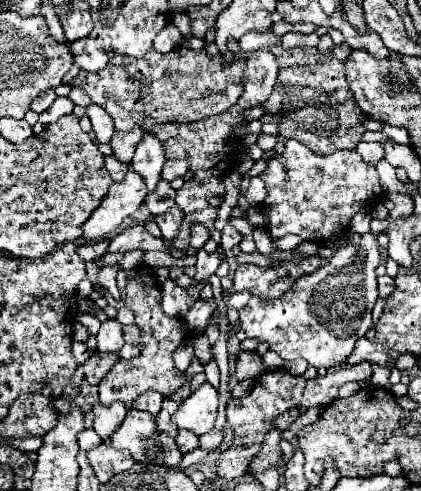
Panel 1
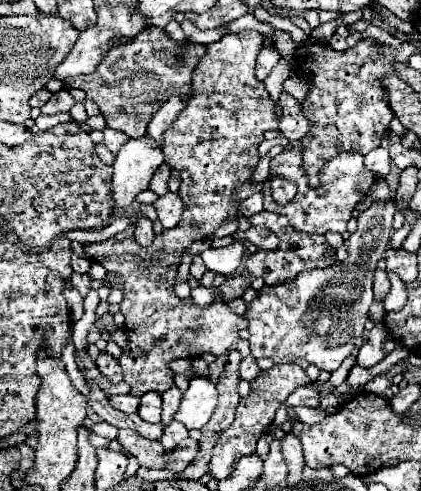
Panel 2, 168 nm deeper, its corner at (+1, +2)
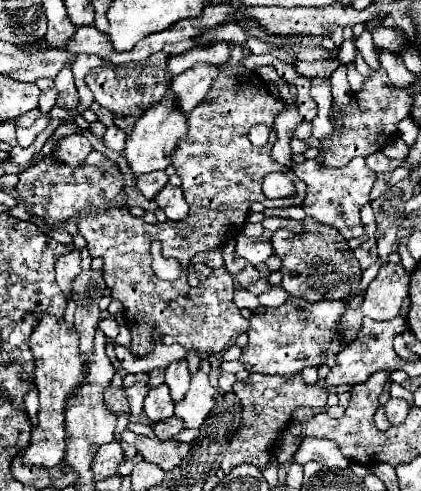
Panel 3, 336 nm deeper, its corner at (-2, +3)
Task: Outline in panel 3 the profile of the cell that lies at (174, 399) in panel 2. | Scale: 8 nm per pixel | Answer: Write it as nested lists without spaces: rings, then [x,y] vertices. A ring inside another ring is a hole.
[[[177,360],[173,362],[167,370],[165,370],[165,384],[171,390],[171,398],[173,402],[181,402],[181,398],[187,394],[189,390],[189,370],[187,370],[187,362],[185,360]]]

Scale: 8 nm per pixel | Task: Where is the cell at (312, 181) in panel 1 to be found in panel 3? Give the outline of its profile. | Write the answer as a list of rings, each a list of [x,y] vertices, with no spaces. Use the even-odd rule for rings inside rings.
[[[353,158],[343,168],[325,168],[325,166],[319,166],[317,160],[305,160],[301,164],[293,164],[291,170],[295,172],[297,178],[301,178],[307,184],[307,196],[301,206],[307,216],[311,216],[319,224],[337,228],[337,232],[347,240],[363,234],[359,208],[371,200],[369,192],[377,178],[377,174],[367,168],[363,158]]]

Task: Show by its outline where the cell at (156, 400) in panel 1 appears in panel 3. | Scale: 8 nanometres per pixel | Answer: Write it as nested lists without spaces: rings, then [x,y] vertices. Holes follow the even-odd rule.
[[[161,384],[153,390],[149,390],[149,394],[145,398],[145,414],[153,422],[161,422],[161,420],[173,416],[173,402],[171,402],[167,384]]]

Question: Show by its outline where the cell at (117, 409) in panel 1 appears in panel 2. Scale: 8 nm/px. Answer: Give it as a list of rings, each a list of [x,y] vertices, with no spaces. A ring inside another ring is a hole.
[[[114,395],[114,397],[110,397],[110,403],[112,403],[112,407],[116,407],[124,413],[136,413],[138,405],[140,405],[140,397],[136,397],[136,395]]]

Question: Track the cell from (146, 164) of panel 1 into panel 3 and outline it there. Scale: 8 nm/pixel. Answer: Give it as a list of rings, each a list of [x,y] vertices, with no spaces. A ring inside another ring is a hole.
[[[195,64],[193,68],[181,72],[171,82],[171,92],[175,94],[175,106],[181,114],[189,114],[207,94],[211,80],[217,76],[217,66]]]

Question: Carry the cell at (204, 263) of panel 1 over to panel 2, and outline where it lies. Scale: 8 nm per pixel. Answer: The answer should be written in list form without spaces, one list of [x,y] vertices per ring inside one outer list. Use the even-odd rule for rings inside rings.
[[[234,241],[232,245],[222,249],[206,249],[202,253],[202,259],[210,271],[232,275],[246,255],[248,255],[248,247],[242,241]]]

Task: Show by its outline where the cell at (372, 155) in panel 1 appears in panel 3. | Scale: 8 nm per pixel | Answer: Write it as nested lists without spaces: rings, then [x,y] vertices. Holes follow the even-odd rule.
[[[375,152],[375,154],[371,154],[371,156],[367,158],[367,166],[369,166],[373,172],[377,172],[377,174],[387,172],[387,170],[389,170],[389,164],[391,164],[391,160],[389,160],[383,152]]]

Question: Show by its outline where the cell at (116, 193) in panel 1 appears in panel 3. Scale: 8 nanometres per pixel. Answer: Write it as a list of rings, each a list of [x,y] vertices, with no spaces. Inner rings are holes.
[[[167,94],[163,98],[163,102],[145,110],[145,114],[135,124],[133,134],[129,134],[127,146],[125,146],[125,158],[127,158],[127,164],[129,164],[135,178],[139,178],[145,172],[163,170],[171,164],[171,152],[175,148],[175,142],[181,136],[185,136],[185,120],[187,120],[187,116],[183,116],[175,110],[171,94]]]

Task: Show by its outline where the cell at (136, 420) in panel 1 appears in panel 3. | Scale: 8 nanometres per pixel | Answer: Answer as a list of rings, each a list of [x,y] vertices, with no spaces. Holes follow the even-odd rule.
[[[137,436],[135,440],[135,448],[137,452],[151,464],[157,464],[159,468],[163,468],[165,472],[171,472],[175,470],[181,460],[189,454],[189,444],[185,442],[177,442],[177,440],[171,440],[171,442],[159,442],[159,440],[153,440],[153,438],[147,438],[147,436]]]

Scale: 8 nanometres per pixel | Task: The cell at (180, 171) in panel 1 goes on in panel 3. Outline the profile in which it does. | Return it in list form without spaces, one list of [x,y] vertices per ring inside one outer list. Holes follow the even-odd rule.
[[[159,170],[159,172],[151,172],[151,174],[143,174],[143,178],[137,178],[135,184],[139,186],[141,194],[145,198],[155,198],[159,194],[159,190],[167,184],[167,174],[165,170]]]

